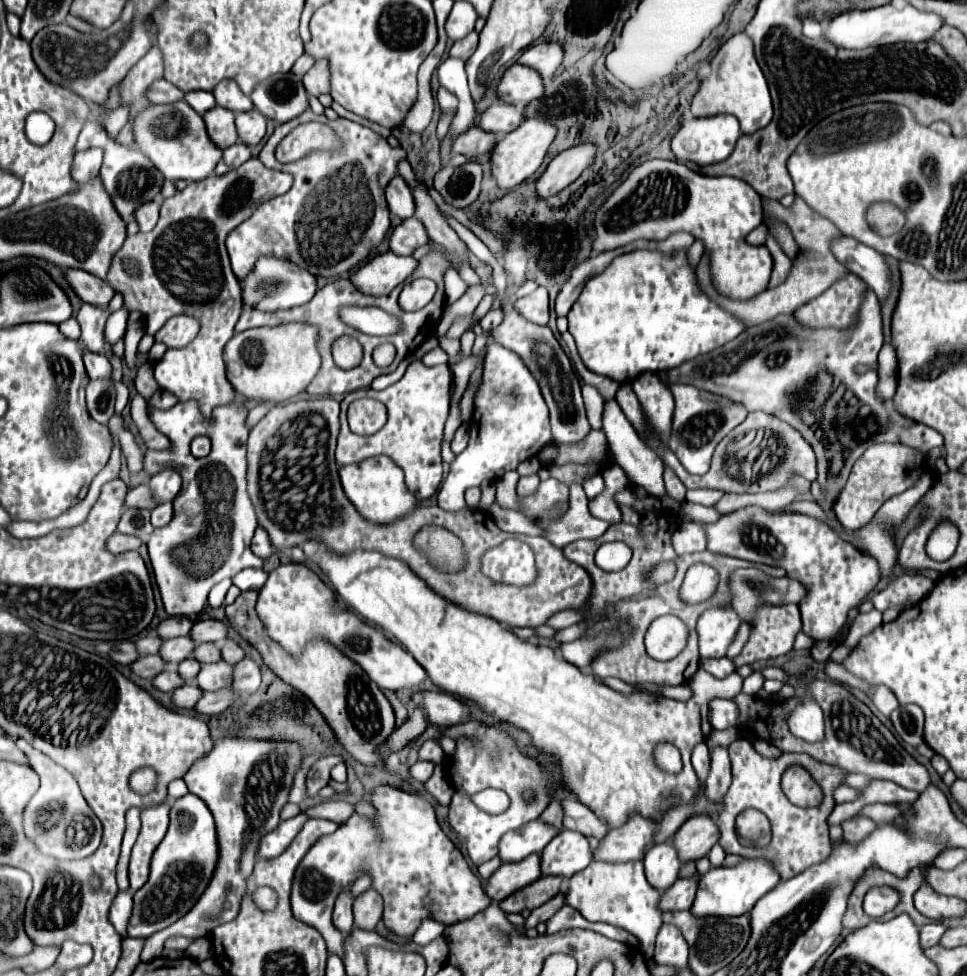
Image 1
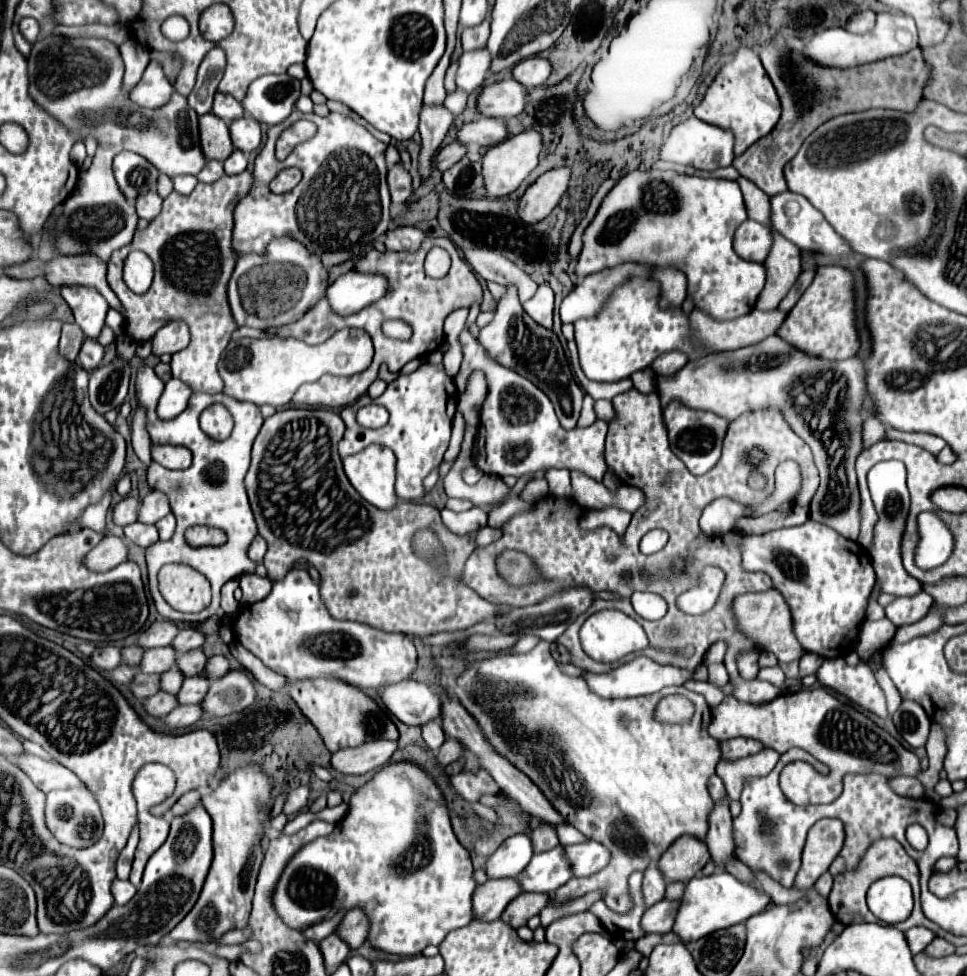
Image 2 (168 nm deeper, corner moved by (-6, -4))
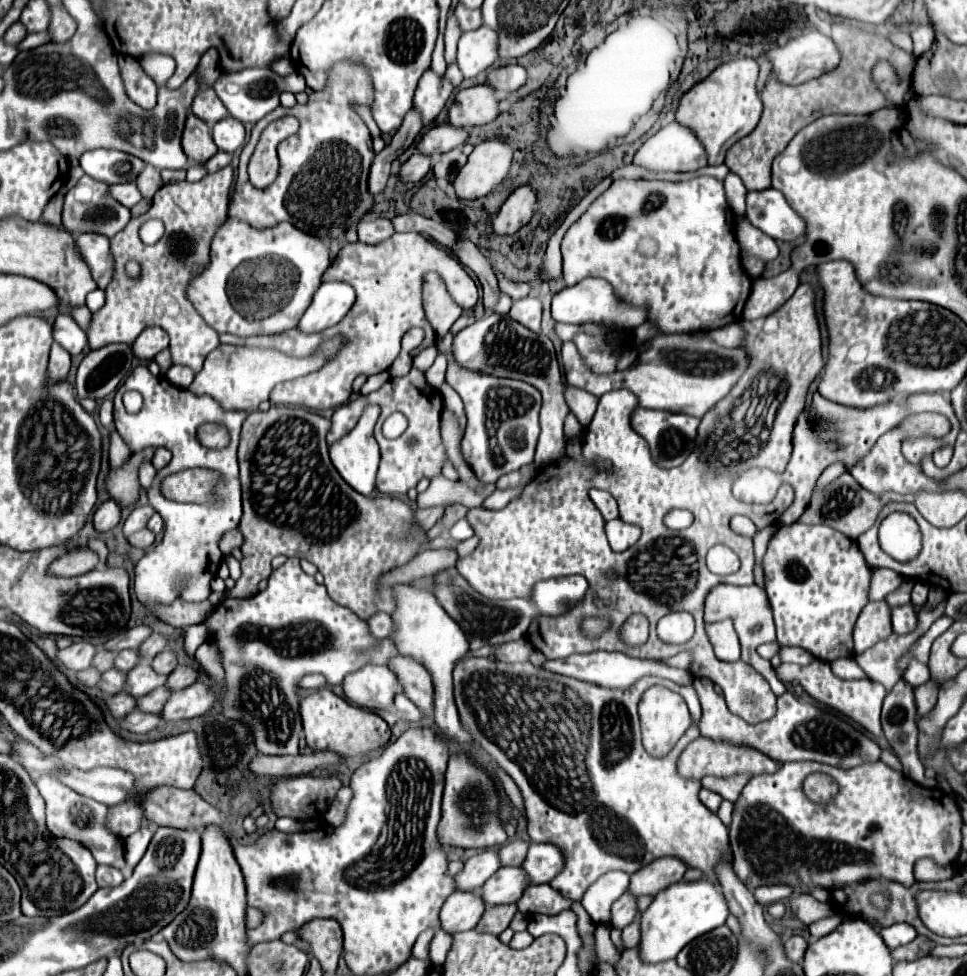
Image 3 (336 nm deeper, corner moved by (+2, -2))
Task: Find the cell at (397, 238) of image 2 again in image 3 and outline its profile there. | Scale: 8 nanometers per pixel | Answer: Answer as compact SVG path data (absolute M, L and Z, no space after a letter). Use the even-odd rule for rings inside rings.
M378 218L378 220L362 220L358 224L358 240L364 244L378 244L388 240L394 234L394 226L390 220L386 218Z

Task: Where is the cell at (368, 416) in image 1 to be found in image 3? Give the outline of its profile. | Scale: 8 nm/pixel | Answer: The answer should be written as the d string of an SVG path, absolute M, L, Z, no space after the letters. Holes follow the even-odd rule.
M366 406L356 428L352 432L348 432L342 440L338 440L336 444L330 446L330 458L332 464L336 466L336 470L340 472L340 476L360 494L364 496L372 496L372 492L376 490L376 472L378 472L378 464L380 464L380 448L376 444L376 440L372 438L372 430L374 424L380 416L380 408L378 406Z

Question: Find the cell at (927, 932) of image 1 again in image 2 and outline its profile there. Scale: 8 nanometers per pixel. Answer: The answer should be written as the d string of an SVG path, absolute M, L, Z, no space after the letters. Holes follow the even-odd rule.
M910 928L904 932L904 936L906 936L906 942L910 946L910 952L918 954L932 942L934 932L930 932L928 928Z

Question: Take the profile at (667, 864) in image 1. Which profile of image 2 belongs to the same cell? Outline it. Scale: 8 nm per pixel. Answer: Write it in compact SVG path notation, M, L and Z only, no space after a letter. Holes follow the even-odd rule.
M656 866L646 868L644 884L642 884L642 896L644 896L646 908L660 902L664 898L664 890L666 890L666 880L662 878L662 872Z

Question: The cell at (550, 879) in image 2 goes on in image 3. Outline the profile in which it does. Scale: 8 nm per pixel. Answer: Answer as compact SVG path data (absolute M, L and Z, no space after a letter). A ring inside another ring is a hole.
M522 866L500 868L486 884L482 886L482 898L486 904L510 904L518 902L522 892L530 886L530 878L522 872Z

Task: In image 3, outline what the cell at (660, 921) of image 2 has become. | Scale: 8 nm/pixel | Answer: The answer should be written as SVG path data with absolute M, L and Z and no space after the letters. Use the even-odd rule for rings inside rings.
M634 920L632 924L628 924L622 930L622 940L624 940L626 948L634 948L640 944L640 922L638 920Z

